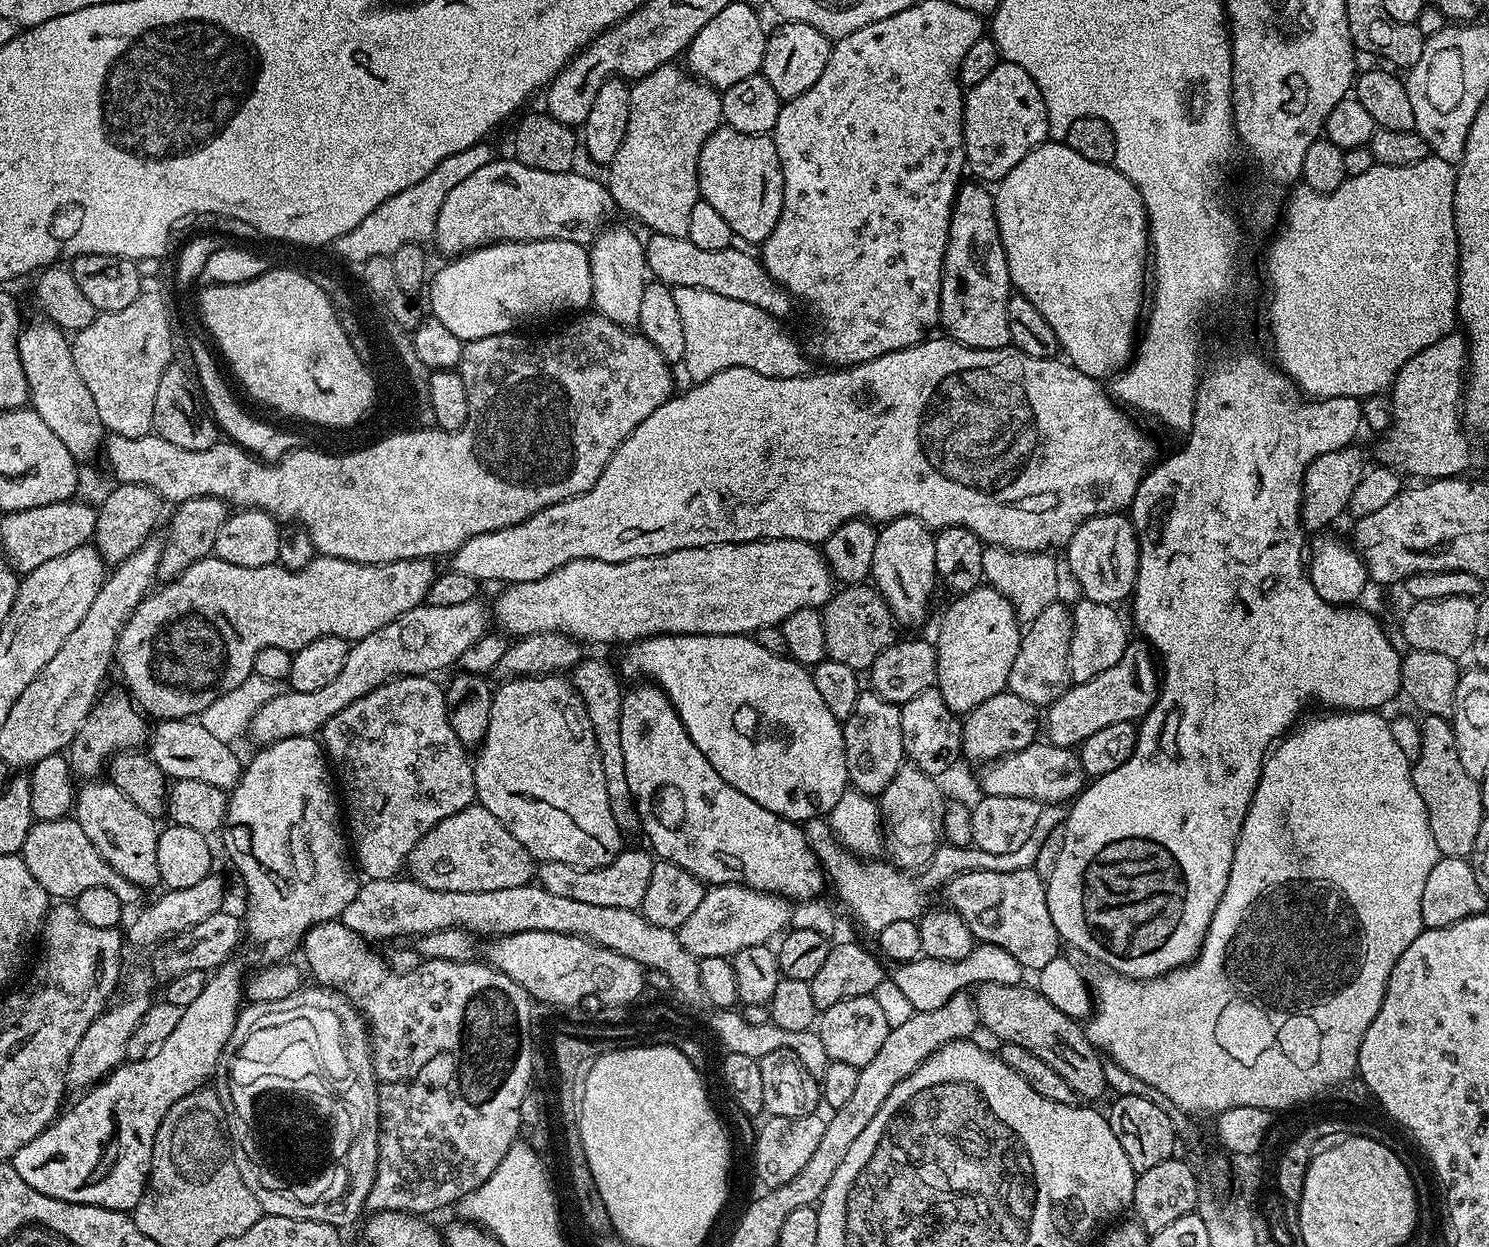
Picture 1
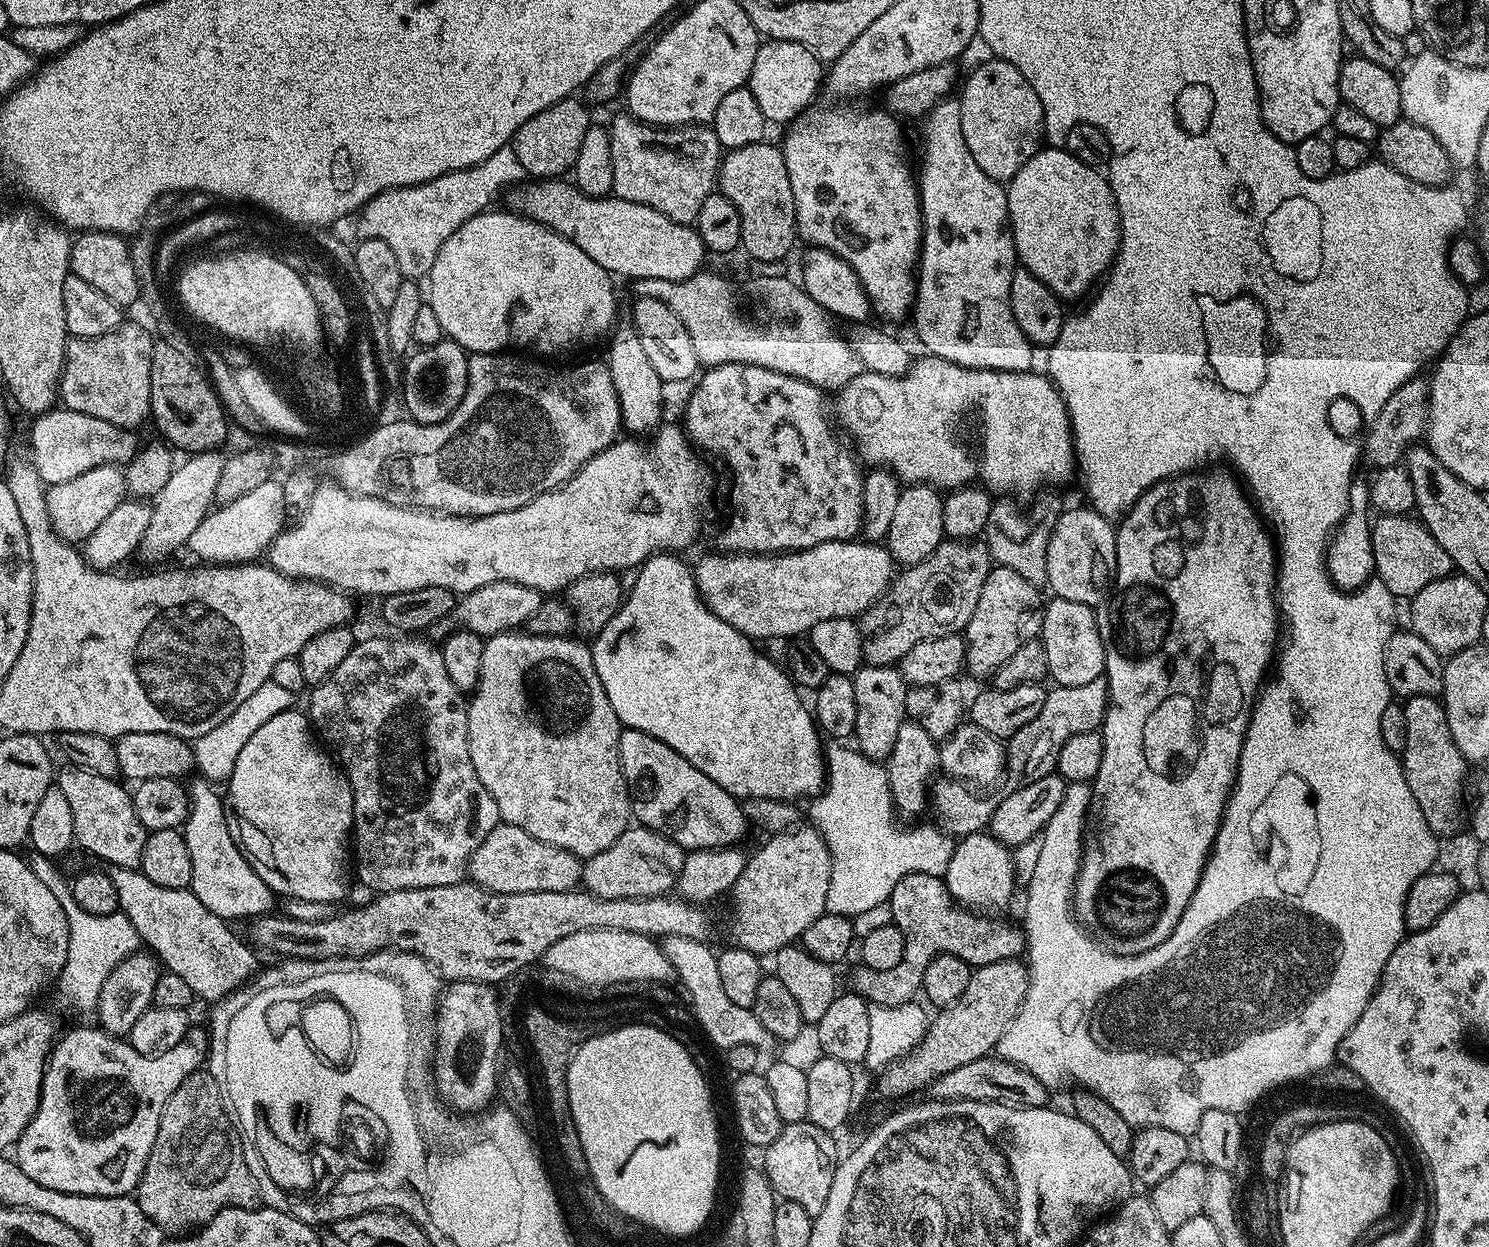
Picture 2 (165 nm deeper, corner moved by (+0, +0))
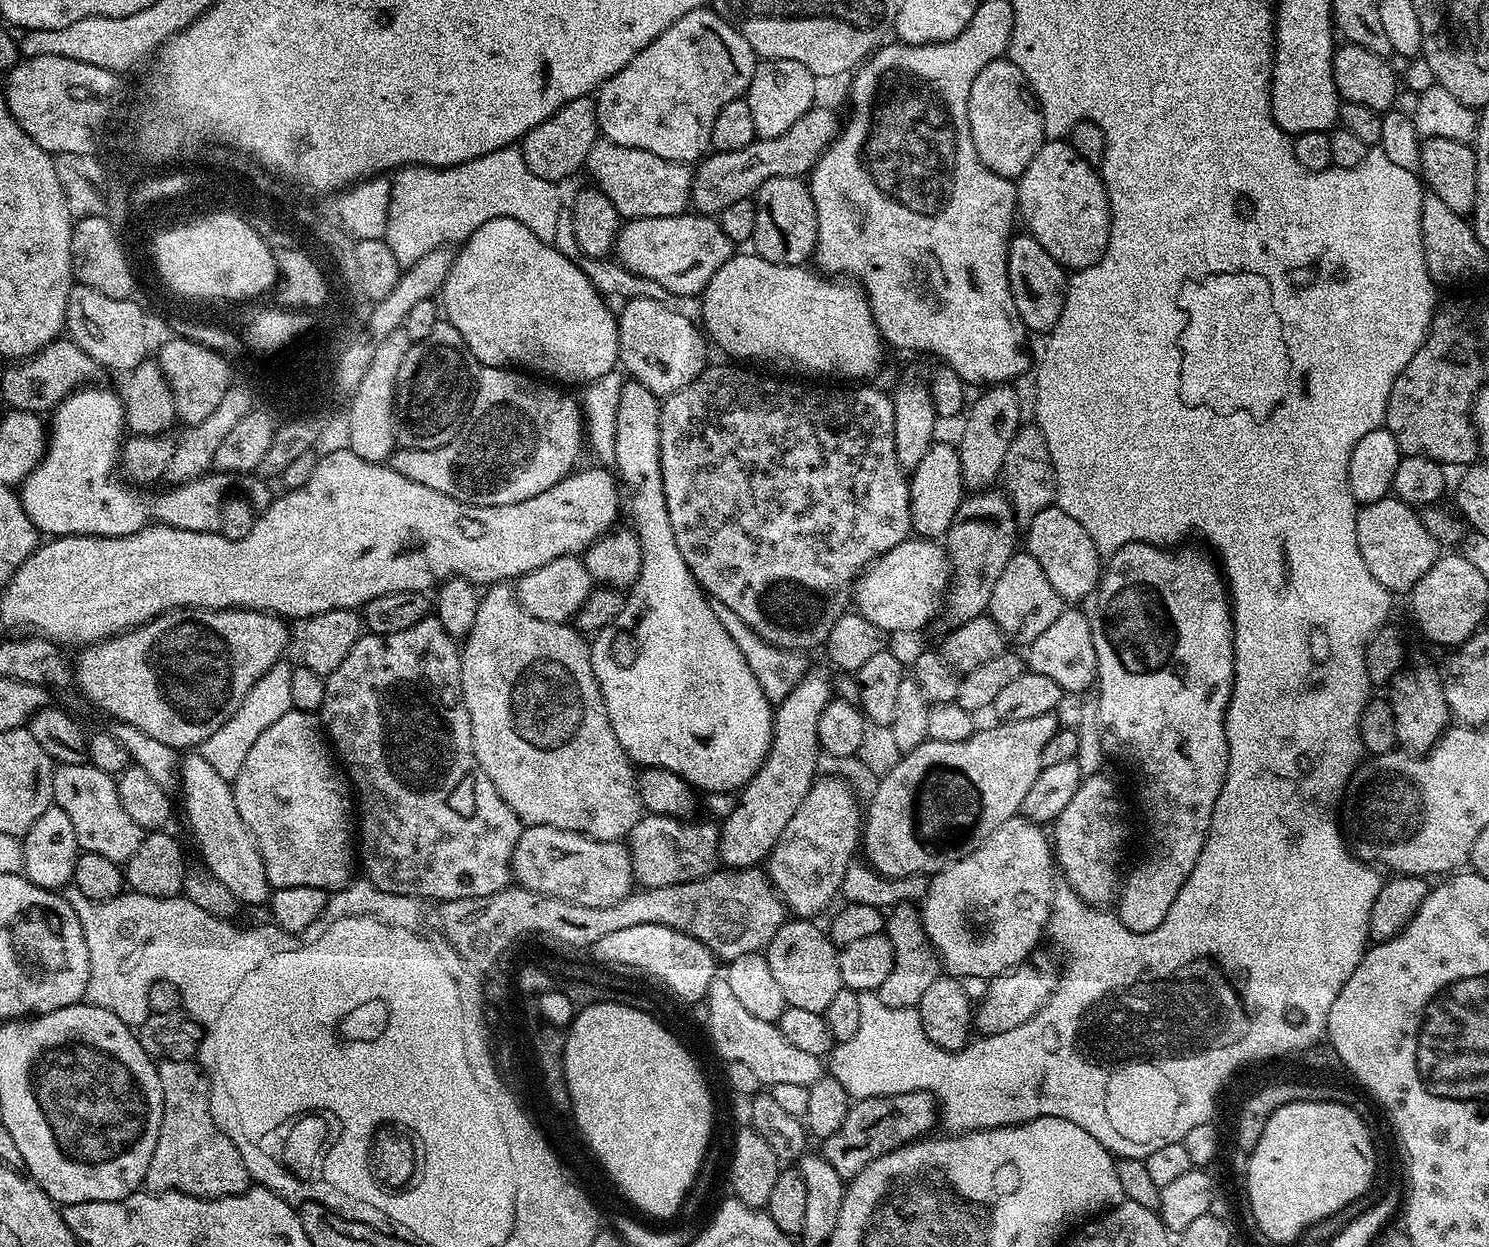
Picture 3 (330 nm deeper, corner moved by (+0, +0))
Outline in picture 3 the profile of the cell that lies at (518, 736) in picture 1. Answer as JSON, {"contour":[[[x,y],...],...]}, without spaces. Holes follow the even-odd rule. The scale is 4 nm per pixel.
{"contour":[[[499,582],[491,585],[481,595],[478,614],[474,617],[474,630],[463,637],[460,653],[460,677],[462,678],[462,694],[466,702],[466,710],[470,714],[470,730],[472,731],[472,745],[474,754],[486,770],[486,778],[494,782],[494,790],[514,810],[521,825],[554,826],[558,830],[570,830],[595,840],[623,841],[632,828],[640,821],[642,805],[636,791],[638,779],[637,769],[629,760],[626,750],[618,742],[618,734],[614,734],[614,726],[610,726],[610,718],[606,714],[604,699],[592,669],[592,649],[589,641],[575,627],[568,624],[542,622],[542,618],[534,618],[524,611],[524,607],[516,603],[515,591],[507,583]]]}

